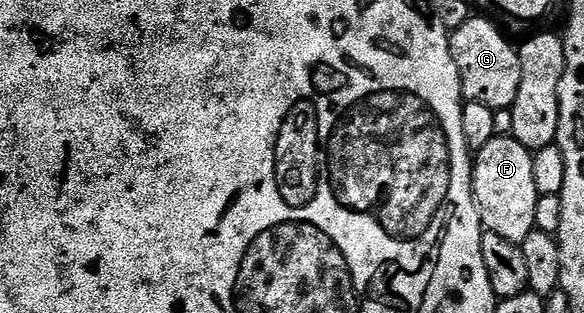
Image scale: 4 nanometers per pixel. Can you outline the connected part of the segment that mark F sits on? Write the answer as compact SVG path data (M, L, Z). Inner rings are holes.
M496 134L487 145L476 152L473 165L473 196L483 216L485 231L494 231L501 237L520 244L537 226L535 209L537 190L537 164L530 148L522 145L512 134Z

